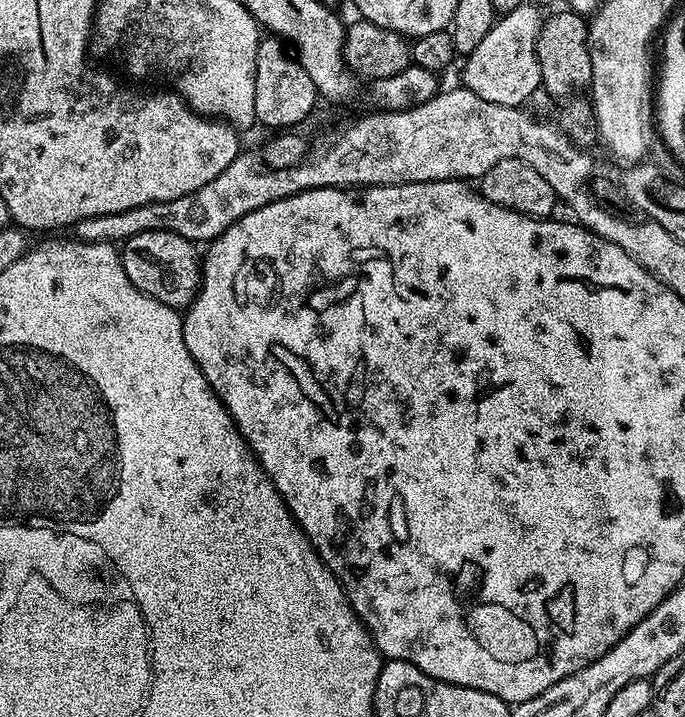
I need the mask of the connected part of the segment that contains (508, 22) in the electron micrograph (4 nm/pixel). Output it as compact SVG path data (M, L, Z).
M521 2L514 10L503 13L493 24L489 34L482 38L463 61L461 85L486 102L519 108L527 105L527 100L536 91L541 91L536 43L542 23L542 12L535 3L532 4Z

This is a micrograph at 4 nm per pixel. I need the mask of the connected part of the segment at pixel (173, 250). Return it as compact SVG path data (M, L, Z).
M146 230L123 241L120 261L126 270L126 278L138 286L150 298L177 310L187 309L200 290L202 256L196 253L197 245L166 230Z

